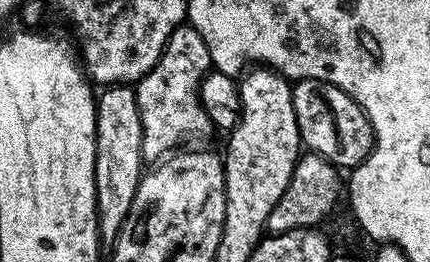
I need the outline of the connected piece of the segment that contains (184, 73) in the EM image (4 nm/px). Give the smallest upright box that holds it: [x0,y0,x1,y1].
[134,26,212,164]

